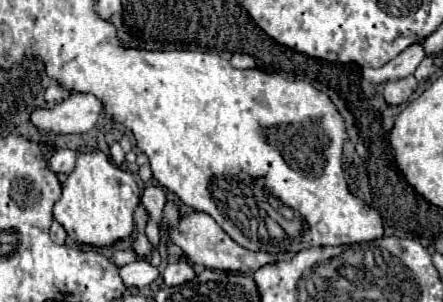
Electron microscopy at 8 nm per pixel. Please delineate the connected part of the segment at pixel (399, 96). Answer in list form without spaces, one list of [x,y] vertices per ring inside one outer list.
[[[414,76],[402,78],[398,82],[388,82],[384,86],[384,100],[392,106],[398,106],[398,104],[408,102],[408,98],[414,94],[414,90],[416,90],[416,78]]]

